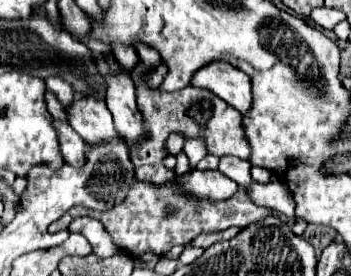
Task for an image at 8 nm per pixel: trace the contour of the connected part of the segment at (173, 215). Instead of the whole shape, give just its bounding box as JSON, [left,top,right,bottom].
[48,182,288,256]

